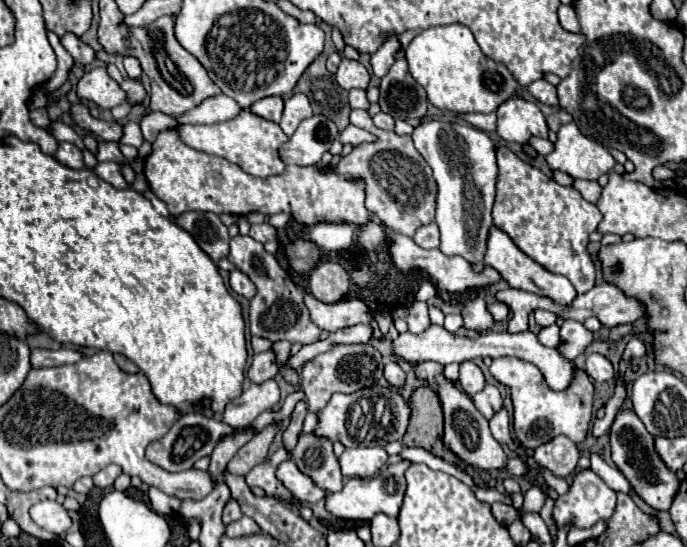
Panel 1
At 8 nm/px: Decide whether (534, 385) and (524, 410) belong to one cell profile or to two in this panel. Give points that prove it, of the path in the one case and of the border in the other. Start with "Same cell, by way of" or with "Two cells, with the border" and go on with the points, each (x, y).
Same cell, by way of (531, 398)

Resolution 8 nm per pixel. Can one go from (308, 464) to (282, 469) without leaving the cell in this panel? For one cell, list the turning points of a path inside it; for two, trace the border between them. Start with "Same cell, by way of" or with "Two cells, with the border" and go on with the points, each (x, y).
Two cells, with the border (292, 459), (297, 468), (303, 474), (309, 476), (315, 486), (325, 490), (326, 495)

